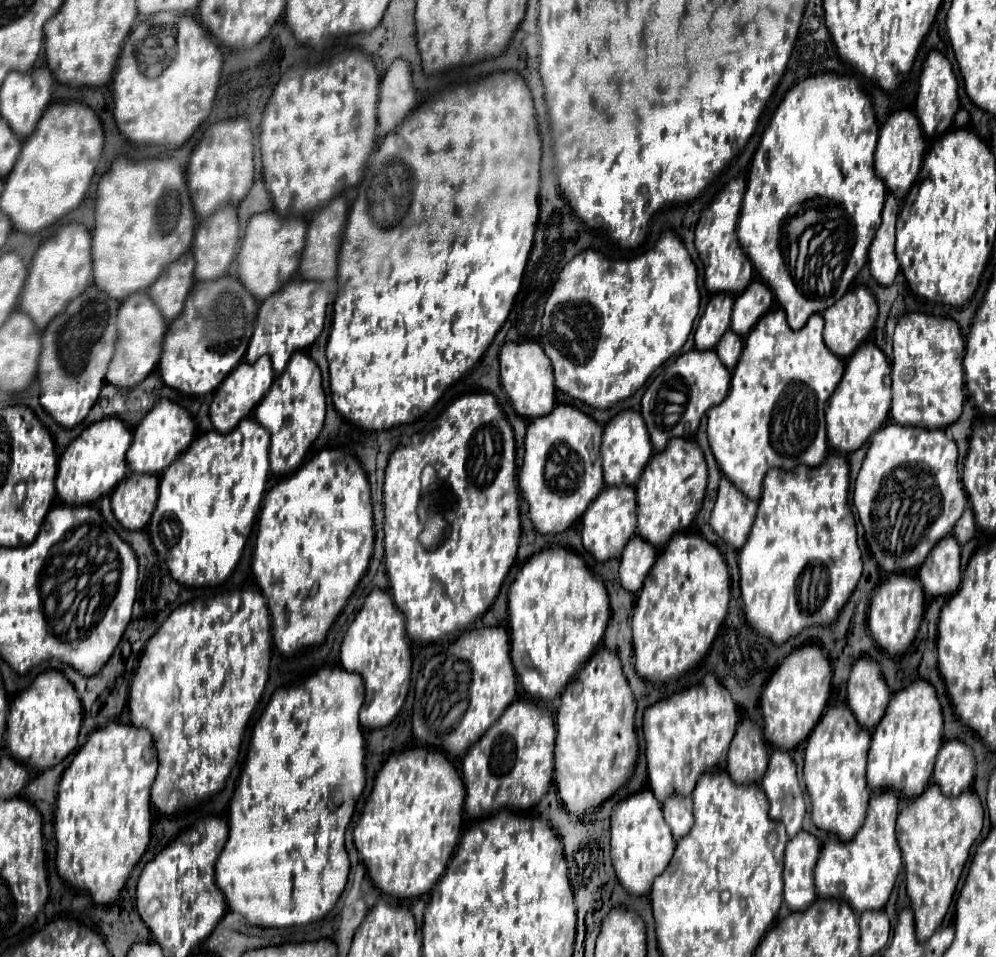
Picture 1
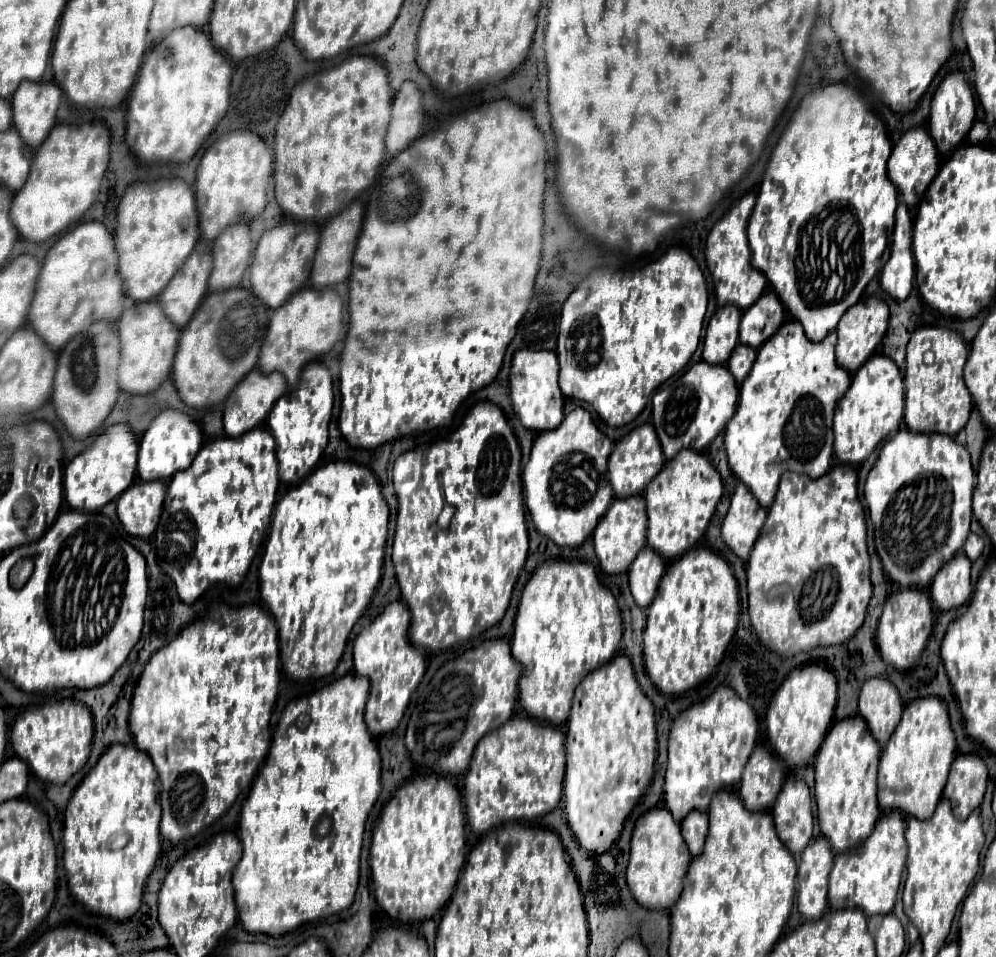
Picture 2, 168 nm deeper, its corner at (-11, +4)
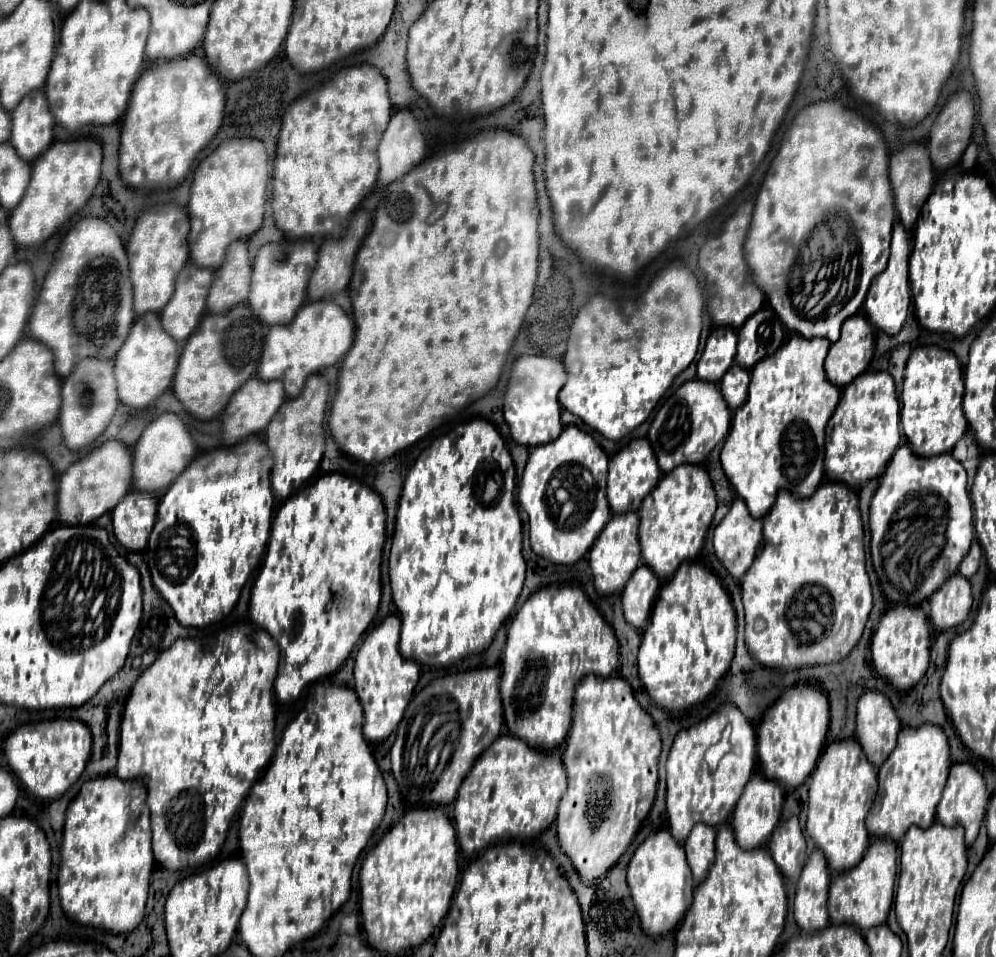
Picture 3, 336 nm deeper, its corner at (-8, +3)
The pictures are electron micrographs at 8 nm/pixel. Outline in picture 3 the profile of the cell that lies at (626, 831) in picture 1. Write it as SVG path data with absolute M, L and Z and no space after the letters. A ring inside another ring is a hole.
M659 830L651 834L635 850L627 866L627 884L641 918L641 928L651 938L673 932L685 916L685 910L689 910L689 902L693 902L695 882L685 858L685 850L679 842L675 842L669 830Z

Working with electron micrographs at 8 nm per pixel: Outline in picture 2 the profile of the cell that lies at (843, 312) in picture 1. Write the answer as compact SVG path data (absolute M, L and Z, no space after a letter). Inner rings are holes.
M864 297L860 299L852 309L848 309L848 313L844 313L844 317L840 319L836 333L838 333L838 343L836 343L836 361L840 367L844 367L846 371L854 373L880 345L884 333L888 327L888 305L878 299L878 297Z

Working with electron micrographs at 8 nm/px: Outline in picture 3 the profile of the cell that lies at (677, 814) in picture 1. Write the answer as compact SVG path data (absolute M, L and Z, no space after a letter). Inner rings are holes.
M697 824L683 846L697 884L705 880L705 874L709 872L709 866L715 860L715 838L717 838L717 828Z

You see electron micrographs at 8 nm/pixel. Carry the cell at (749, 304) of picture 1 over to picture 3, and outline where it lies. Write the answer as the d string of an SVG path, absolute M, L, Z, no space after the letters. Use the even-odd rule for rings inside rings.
M763 306L739 330L735 364L751 372L753 366L761 362L761 358L773 356L785 344L785 338L787 334L777 314L773 314L771 308Z

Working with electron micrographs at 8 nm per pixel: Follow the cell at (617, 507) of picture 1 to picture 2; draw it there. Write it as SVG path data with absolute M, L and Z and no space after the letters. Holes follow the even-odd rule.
M632 495L624 499L614 499L604 517L600 517L596 529L594 529L594 549L600 561L600 567L604 573L622 573L628 571L632 565L636 553L646 545L646 509L644 509L644 497Z

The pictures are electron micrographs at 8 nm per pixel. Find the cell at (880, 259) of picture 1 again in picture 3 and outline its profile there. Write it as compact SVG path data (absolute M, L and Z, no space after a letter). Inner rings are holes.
M895 222L895 226L893 226L893 242L891 242L889 266L877 278L873 278L873 286L869 288L869 294L867 294L865 306L863 306L863 312L869 318L869 322L875 326L875 330L885 332L887 336L899 334L899 330L905 324L905 318L909 314L909 304L911 304L909 254L911 254L911 238L909 238L909 232L901 226L901 222Z

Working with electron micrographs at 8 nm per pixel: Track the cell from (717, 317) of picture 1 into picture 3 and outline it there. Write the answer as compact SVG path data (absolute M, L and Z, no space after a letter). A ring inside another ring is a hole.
M729 326L715 328L697 362L697 378L713 384L721 382L725 372L733 366L735 348L737 348L737 332L729 330Z

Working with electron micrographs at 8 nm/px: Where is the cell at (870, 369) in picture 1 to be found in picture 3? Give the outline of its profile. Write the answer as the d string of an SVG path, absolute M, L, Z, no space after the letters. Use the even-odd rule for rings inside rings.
M865 372L841 390L839 406L827 424L825 476L831 482L845 482L847 486L861 488L865 482L885 472L885 466L889 464L889 458L893 456L897 446L901 446L901 430L899 430L899 400L895 394L893 378L887 372Z

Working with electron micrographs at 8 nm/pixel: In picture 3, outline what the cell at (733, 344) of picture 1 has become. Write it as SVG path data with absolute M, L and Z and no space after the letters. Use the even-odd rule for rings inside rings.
M733 364L727 374L723 376L723 380L719 382L721 394L727 402L727 406L731 410L741 408L741 402L745 402L747 398L747 388L749 388L749 372L741 370L741 366Z

